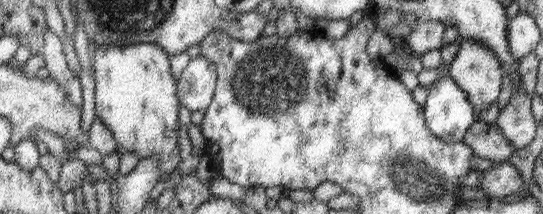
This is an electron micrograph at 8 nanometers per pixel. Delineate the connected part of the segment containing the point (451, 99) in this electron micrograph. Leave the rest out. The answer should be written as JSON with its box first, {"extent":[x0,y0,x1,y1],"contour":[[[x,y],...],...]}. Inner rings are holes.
{"extent":[424,74,478,143],"contour":[[[448,74],[440,76],[427,88],[424,117],[431,133],[444,143],[463,142],[478,119],[467,92]]]}

